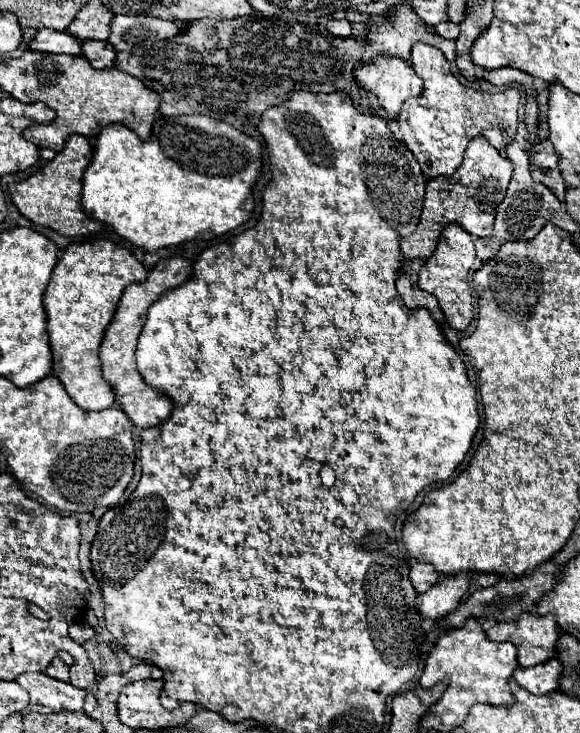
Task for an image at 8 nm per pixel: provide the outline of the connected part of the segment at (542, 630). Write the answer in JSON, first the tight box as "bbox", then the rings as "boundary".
{"bbox":[488,612,560,667],"boundary":[[[526,612],[516,621],[496,623],[488,629],[490,641],[510,641],[518,649],[520,667],[532,667],[546,663],[556,655],[556,639],[560,637],[560,627],[554,615],[536,617]]]}

